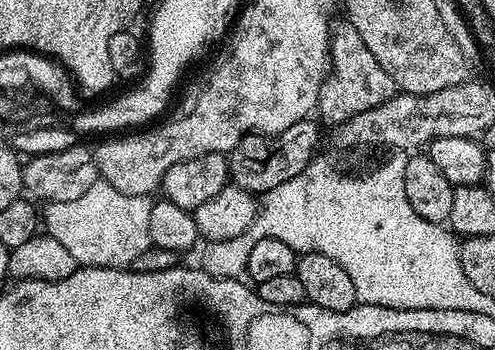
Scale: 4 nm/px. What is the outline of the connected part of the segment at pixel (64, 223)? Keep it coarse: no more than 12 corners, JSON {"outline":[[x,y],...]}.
{"outline":[[97,179],[44,204],[42,228],[85,268],[128,268],[145,197]]}

